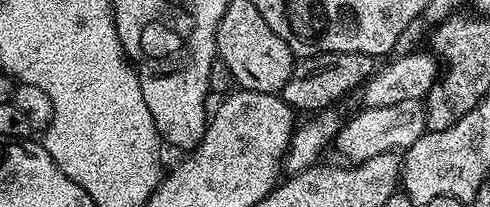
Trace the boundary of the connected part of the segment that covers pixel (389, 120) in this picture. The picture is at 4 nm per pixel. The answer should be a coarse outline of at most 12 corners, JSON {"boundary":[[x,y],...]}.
{"boundary":[[420,99],[360,108],[333,142],[351,163],[428,132]]}

